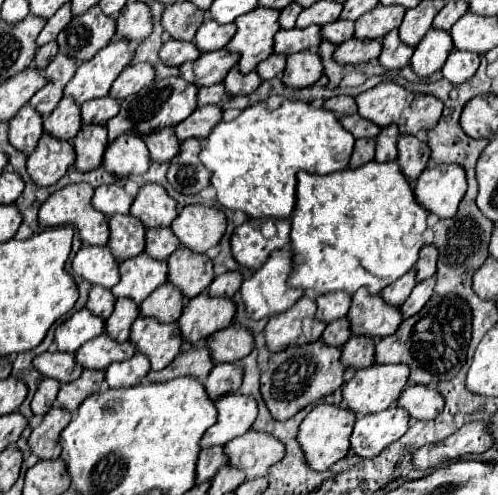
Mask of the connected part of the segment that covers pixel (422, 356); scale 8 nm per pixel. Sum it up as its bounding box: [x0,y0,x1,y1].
[376,293,472,387]

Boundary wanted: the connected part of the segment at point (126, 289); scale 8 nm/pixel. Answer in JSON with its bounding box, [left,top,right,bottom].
[112,253,168,305]

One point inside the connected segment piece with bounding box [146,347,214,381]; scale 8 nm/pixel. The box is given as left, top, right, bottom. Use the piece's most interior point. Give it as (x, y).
(197, 362)

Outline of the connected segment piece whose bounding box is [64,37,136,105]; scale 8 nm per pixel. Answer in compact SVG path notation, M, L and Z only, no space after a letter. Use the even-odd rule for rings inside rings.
M124 37L112 39L90 61L76 69L74 77L64 89L64 95L74 97L78 105L108 95L114 79L132 63L134 53L136 49L132 41L126 41Z

